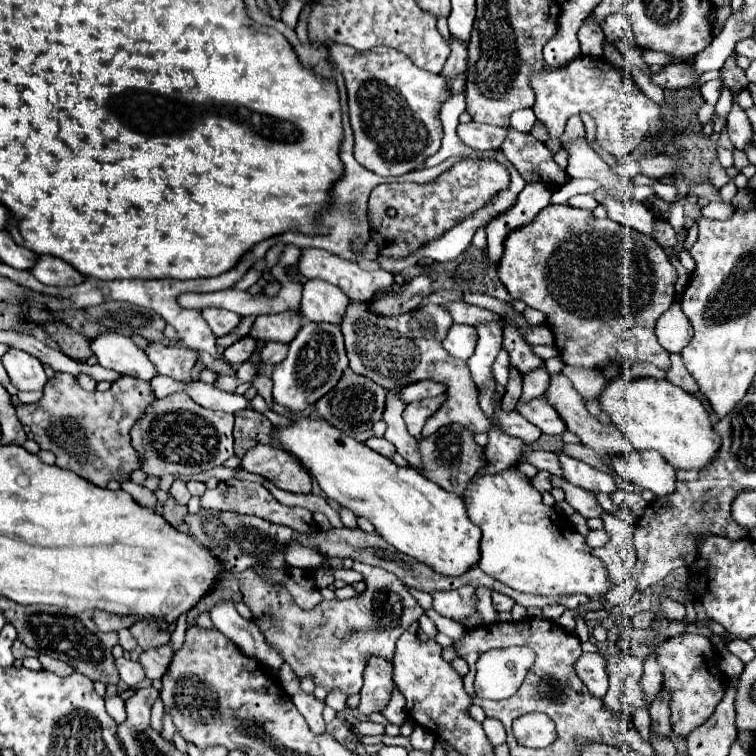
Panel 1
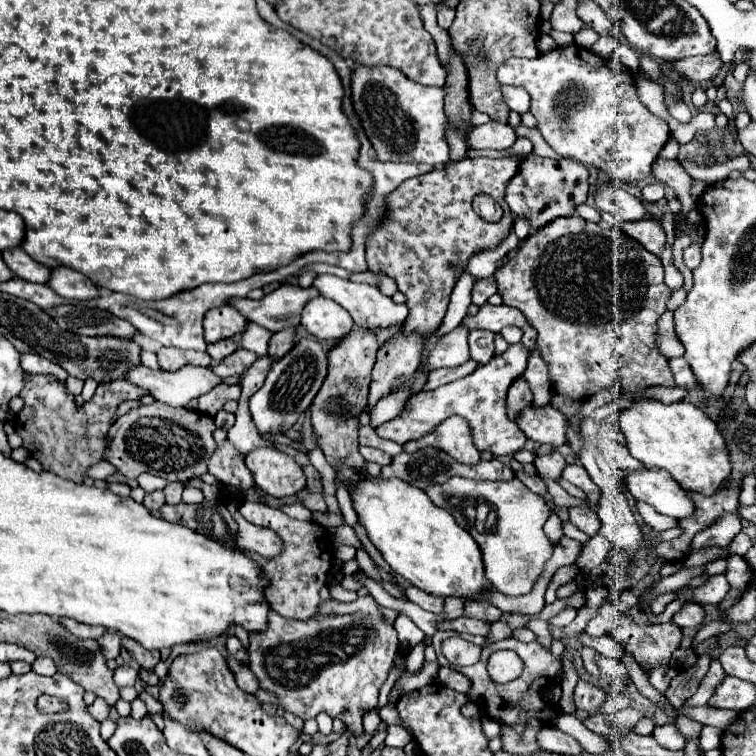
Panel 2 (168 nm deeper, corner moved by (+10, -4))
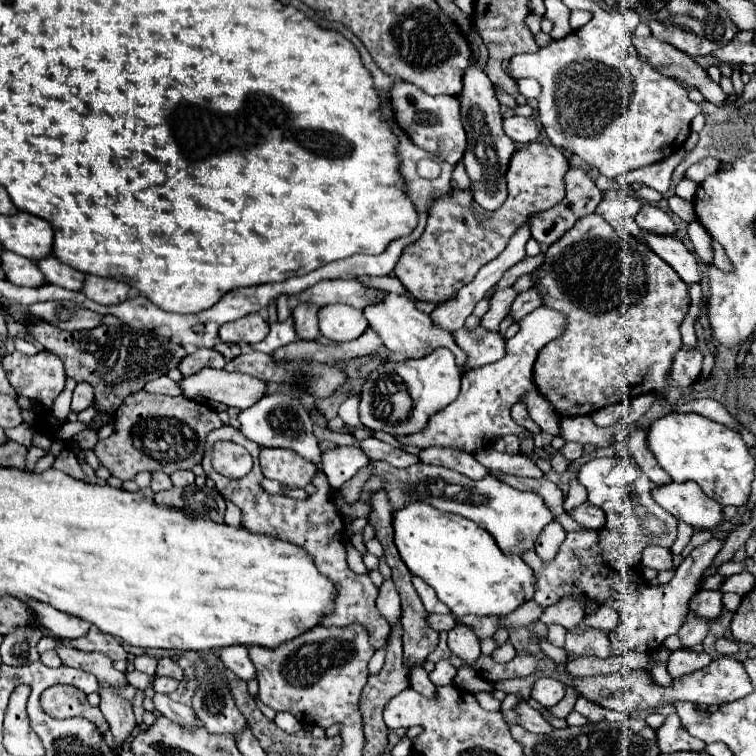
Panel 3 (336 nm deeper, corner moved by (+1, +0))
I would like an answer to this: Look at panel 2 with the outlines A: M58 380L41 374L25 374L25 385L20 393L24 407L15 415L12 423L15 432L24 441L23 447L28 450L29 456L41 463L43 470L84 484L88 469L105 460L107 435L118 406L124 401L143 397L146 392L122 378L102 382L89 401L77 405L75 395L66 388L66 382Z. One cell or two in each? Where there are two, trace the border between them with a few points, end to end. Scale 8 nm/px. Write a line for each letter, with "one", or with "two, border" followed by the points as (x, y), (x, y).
A: one

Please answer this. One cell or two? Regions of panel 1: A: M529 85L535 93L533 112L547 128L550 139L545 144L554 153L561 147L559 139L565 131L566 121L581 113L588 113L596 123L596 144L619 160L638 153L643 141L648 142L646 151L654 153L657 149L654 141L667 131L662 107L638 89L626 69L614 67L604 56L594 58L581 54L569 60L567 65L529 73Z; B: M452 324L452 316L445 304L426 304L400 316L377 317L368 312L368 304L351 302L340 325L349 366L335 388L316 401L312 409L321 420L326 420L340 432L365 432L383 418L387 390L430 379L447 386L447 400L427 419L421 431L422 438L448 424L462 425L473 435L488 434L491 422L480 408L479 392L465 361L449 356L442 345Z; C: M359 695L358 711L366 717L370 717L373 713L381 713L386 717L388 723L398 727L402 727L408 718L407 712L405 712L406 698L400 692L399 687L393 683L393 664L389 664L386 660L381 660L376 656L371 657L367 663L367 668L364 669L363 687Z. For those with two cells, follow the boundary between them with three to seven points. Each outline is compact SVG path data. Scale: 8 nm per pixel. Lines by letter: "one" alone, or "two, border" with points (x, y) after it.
A: one
B: two, border (348, 366), (356, 373), (368, 376), (386, 390)
C: two, border (394, 683), (390, 698), (382, 712)

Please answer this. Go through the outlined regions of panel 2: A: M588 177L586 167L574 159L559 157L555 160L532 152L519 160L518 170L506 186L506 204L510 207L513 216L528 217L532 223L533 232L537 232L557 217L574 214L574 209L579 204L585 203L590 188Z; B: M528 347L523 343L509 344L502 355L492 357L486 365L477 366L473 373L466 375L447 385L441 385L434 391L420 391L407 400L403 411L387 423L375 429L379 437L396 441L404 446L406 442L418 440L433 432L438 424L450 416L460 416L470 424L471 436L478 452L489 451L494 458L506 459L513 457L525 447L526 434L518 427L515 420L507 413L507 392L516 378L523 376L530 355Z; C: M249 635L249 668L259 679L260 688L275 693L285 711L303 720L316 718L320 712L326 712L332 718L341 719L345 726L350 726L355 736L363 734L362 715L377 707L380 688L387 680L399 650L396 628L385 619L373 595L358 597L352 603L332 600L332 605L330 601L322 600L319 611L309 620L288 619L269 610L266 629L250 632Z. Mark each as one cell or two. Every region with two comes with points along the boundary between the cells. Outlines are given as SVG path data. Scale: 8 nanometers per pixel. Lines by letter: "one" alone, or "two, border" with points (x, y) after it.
A: one
B: one
C: one

